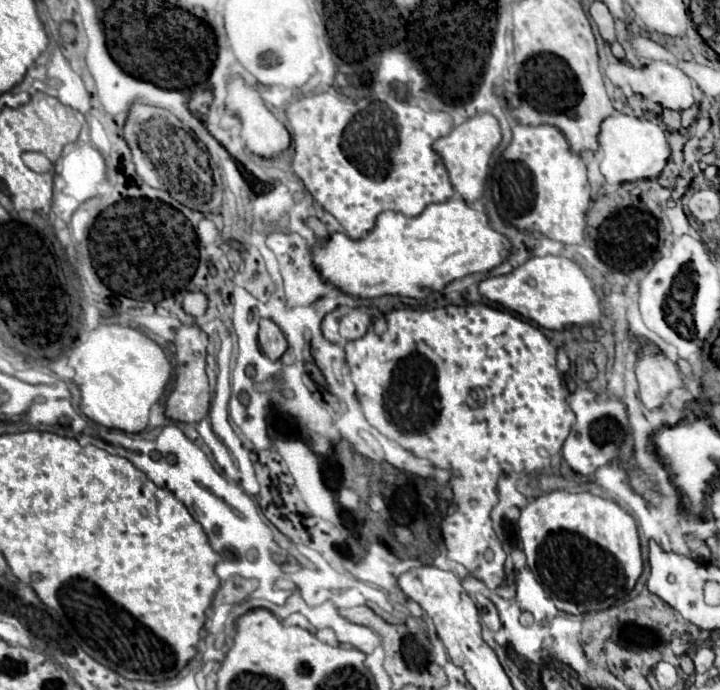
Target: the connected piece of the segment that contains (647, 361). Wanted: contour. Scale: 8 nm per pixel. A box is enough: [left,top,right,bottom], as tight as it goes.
[636,342,686,410]

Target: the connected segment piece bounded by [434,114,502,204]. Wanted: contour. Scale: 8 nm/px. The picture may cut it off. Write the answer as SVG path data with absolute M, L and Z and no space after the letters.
M478 114L458 126L452 128L450 134L446 134L444 138L440 138L434 144L434 150L442 156L452 186L454 190L466 200L466 202L476 202L486 188L486 176L488 176L488 164L490 158L494 154L494 150L498 148L498 144L502 142L502 132L500 132L500 124L492 114Z

